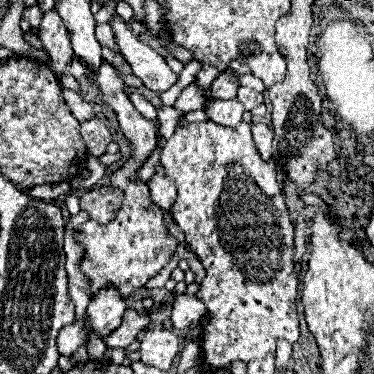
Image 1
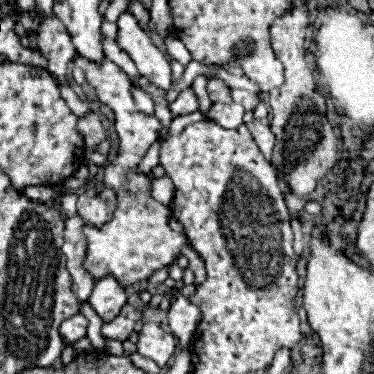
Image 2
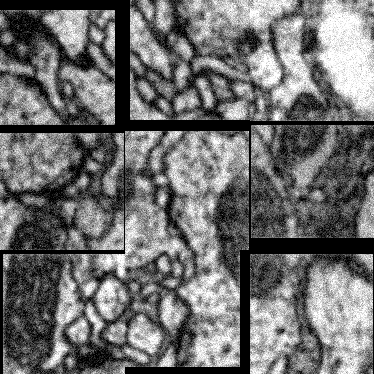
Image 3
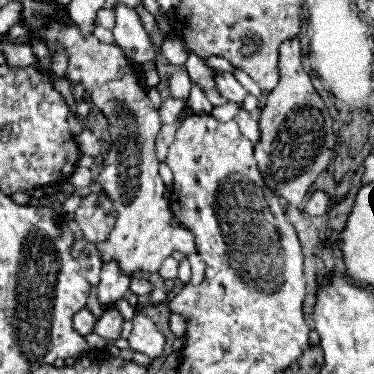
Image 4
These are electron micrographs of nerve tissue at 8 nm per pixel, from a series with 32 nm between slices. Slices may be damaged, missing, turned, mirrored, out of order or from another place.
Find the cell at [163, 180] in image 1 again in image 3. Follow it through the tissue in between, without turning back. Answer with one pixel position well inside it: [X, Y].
[164, 195]

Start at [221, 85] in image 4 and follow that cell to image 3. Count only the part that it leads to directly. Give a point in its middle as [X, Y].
[249, 91]

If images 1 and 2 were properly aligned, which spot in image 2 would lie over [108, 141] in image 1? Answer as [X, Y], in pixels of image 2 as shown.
[104, 139]

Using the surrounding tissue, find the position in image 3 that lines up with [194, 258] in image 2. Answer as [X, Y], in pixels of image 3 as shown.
[184, 251]

